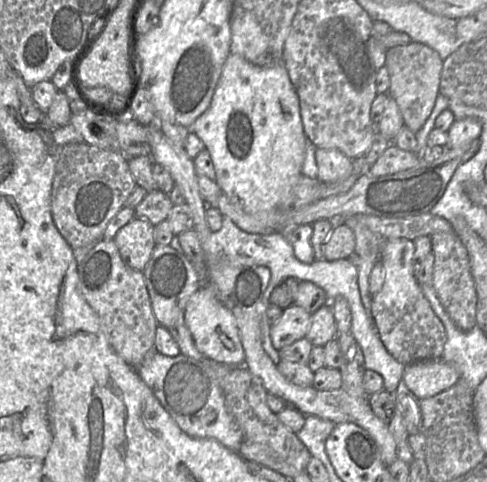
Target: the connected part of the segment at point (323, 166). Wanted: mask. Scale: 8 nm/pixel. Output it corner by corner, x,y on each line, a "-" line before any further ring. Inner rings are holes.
317,148
317,179
322,183
334,183
347,178
352,171
352,160
337,149

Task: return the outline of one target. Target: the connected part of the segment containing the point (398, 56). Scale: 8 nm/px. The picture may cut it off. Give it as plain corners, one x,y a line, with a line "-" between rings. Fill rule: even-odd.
411,41
407,45
390,48
385,65
390,76
388,94
396,101
405,126
417,133
430,116
439,94
443,60
431,47

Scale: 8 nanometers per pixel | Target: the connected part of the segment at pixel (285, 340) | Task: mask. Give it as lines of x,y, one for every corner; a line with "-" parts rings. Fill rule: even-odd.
291,305
283,309
280,319
271,325
270,337
276,350
289,346
305,337
311,314
302,307

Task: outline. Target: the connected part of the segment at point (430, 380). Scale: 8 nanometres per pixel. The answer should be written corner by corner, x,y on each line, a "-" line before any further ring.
443,359
418,361
404,366
401,380
418,398
432,397
459,379
456,367

